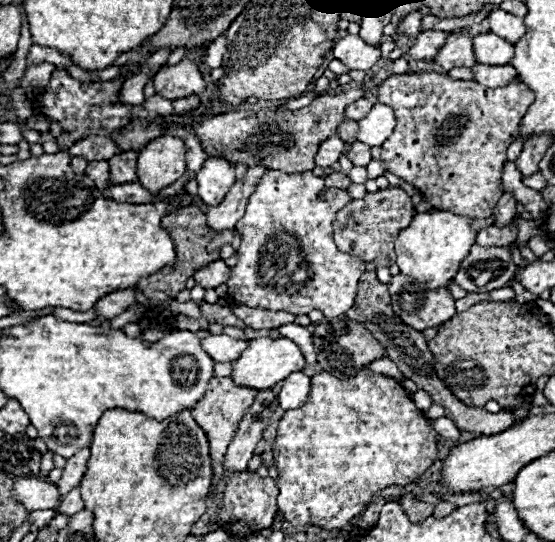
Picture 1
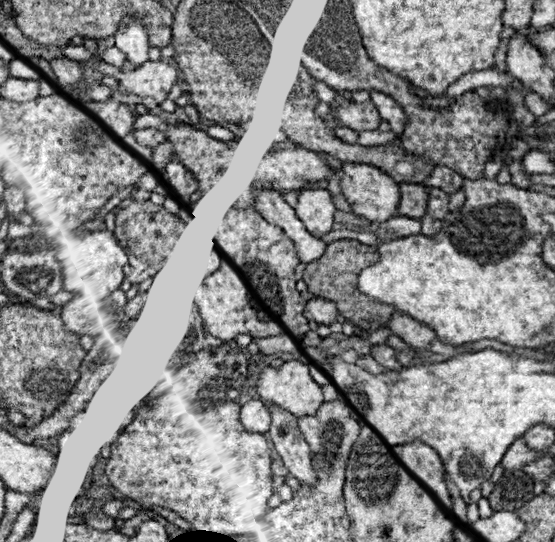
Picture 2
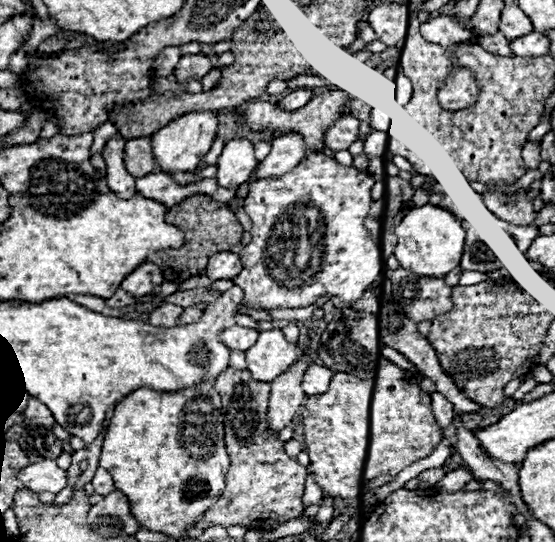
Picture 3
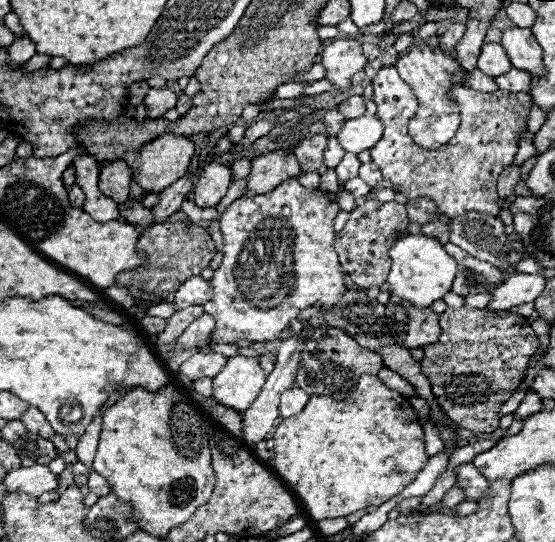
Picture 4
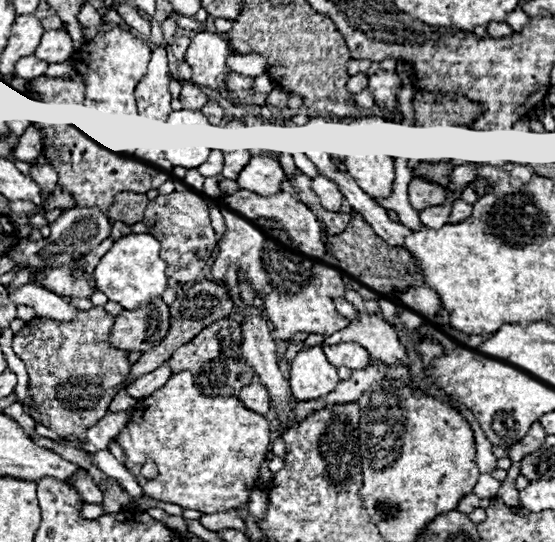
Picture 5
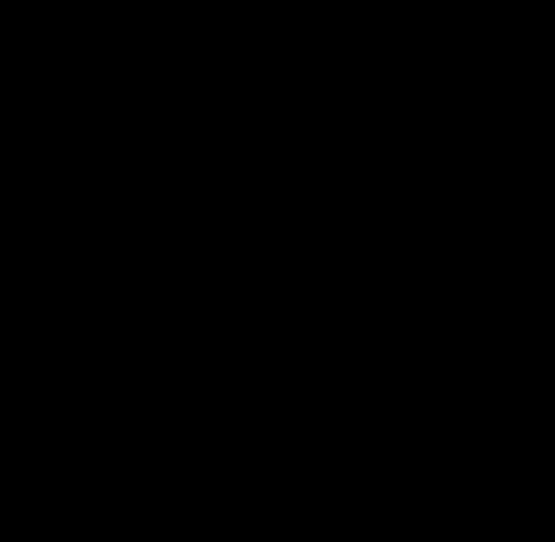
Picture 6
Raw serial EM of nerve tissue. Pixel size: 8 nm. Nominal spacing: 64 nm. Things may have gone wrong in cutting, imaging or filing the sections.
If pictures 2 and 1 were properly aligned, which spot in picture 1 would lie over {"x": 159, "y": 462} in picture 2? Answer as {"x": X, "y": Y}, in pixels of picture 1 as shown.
{"x": 386, "y": 446}

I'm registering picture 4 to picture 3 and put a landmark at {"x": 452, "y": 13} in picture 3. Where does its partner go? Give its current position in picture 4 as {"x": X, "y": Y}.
{"x": 429, "y": 48}

